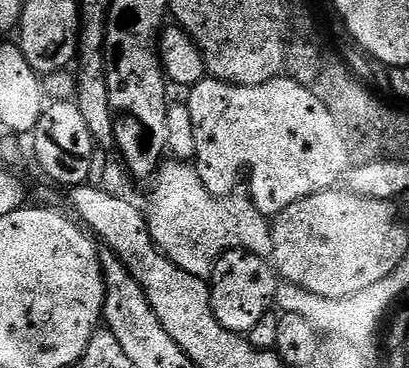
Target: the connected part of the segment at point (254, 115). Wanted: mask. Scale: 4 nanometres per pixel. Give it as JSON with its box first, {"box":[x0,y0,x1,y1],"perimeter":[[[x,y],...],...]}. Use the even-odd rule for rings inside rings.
{"box":[185,76,349,216],"perimeter":[[[208,76],[203,81],[198,82],[196,86],[190,87],[188,94],[191,95],[185,98],[185,105],[189,108],[189,116],[193,116],[193,140],[197,140],[193,165],[209,193],[220,196],[232,193],[236,189],[235,181],[238,180],[239,173],[243,169],[247,169],[251,173],[251,190],[249,189],[251,202],[264,216],[274,216],[297,200],[307,198],[309,195],[316,194],[322,190],[332,189],[338,183],[335,181],[338,178],[340,181],[344,177],[345,171],[349,166],[349,161],[347,162],[347,154],[349,158],[349,142],[347,146],[346,140],[348,141],[348,139],[345,137],[344,131],[341,129],[337,119],[329,112],[329,108],[325,108],[325,104],[321,104],[321,100],[317,100],[317,96],[313,96],[313,92],[309,92],[301,84],[294,82],[290,76],[280,76],[269,80],[265,84],[257,84],[256,86],[232,86],[229,82],[220,82],[218,78]]]}

